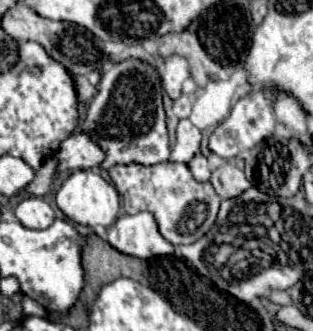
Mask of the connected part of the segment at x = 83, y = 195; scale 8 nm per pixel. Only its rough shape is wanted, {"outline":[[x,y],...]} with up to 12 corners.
{"outline":[[94,170],[62,182],[56,204],[72,222],[108,228],[116,188]]}

